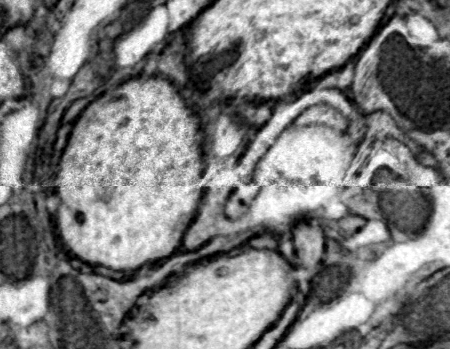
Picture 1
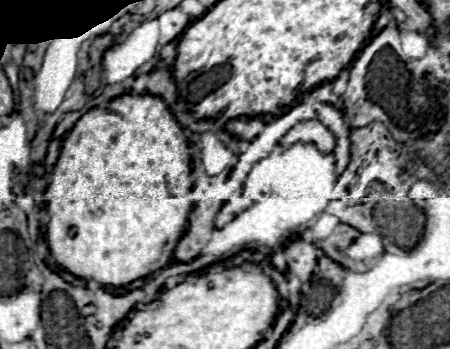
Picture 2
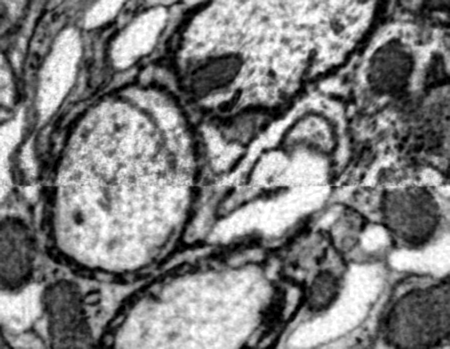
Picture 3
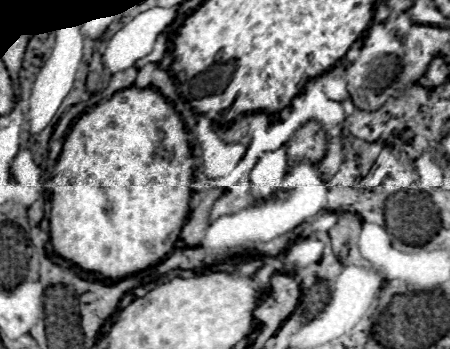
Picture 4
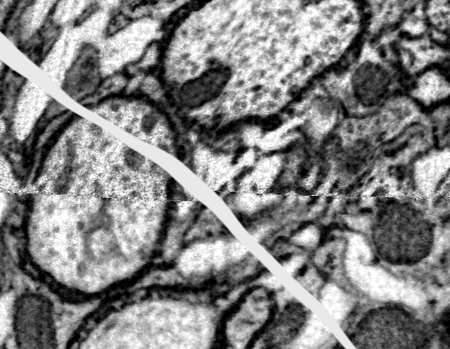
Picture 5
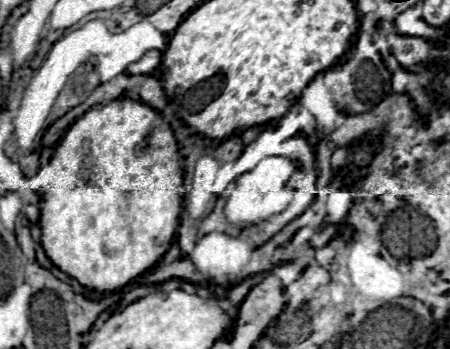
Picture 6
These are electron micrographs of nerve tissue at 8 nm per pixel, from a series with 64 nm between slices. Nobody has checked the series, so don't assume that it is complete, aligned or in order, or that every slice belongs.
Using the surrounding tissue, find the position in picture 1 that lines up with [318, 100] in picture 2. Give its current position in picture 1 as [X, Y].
[326, 88]

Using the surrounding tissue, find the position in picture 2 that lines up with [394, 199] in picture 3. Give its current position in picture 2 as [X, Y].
[386, 211]

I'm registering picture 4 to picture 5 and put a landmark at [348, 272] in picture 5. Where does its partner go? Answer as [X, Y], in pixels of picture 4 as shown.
[363, 260]

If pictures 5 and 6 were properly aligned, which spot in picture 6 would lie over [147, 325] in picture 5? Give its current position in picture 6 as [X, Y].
[166, 314]

